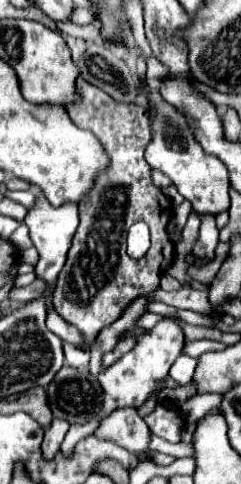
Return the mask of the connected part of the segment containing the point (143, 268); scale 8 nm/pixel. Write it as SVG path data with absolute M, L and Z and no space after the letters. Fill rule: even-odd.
M79 77L79 105L67 107L71 121L77 127L89 129L111 157L111 169L99 177L95 189L79 203L81 223L73 237L73 245L67 255L67 263L59 273L59 281L53 293L55 311L71 323L81 335L87 347L91 347L99 331L119 319L119 313L127 307L131 297L147 293L155 281L173 263L173 243L167 235L167 223L171 219L169 197L153 185L151 167L143 153L151 141L147 107L137 103L119 103L95 85L83 83ZM135 221L145 221L151 229L151 249L145 257L131 259L125 253L127 229Z

